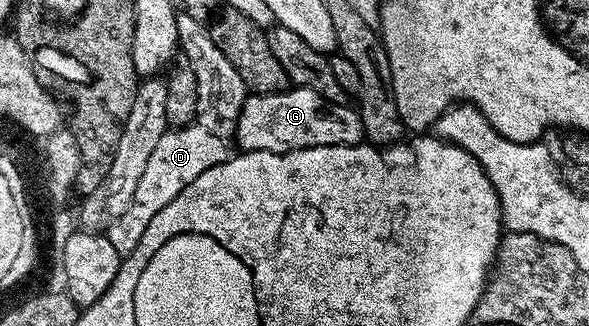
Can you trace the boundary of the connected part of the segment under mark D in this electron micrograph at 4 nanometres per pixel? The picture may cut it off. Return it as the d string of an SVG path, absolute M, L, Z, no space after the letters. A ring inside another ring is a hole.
M199 125L167 129L163 137L159 137L159 145L155 145L150 159L147 160L147 169L139 178L139 185L136 186L130 207L116 223L108 227L107 236L119 255L124 257L132 253L135 245L139 245L143 233L147 233L147 225L151 217L155 217L155 213L159 213L163 205L179 197L179 193L183 193L183 189L187 189L187 185L195 181L195 177L207 173L207 169L215 165L223 165L223 161L231 157L229 146L226 140L215 137L215 133Z

